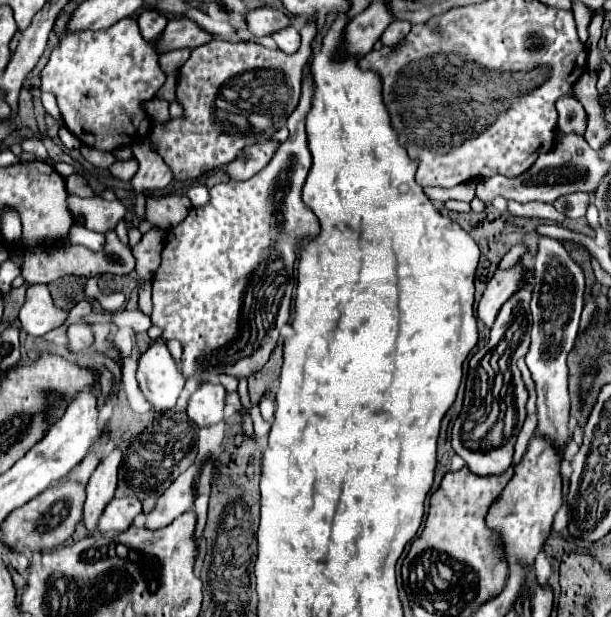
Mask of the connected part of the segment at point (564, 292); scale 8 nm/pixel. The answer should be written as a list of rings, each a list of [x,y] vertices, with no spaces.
[[[541,238],[535,256],[535,278],[533,278],[533,330],[531,348],[527,352],[527,366],[533,374],[537,392],[537,432],[555,442],[559,450],[567,448],[571,440],[569,432],[569,392],[567,392],[567,354],[573,348],[579,332],[579,318],[583,310],[585,278],[579,264],[573,262],[569,252],[553,238]]]

